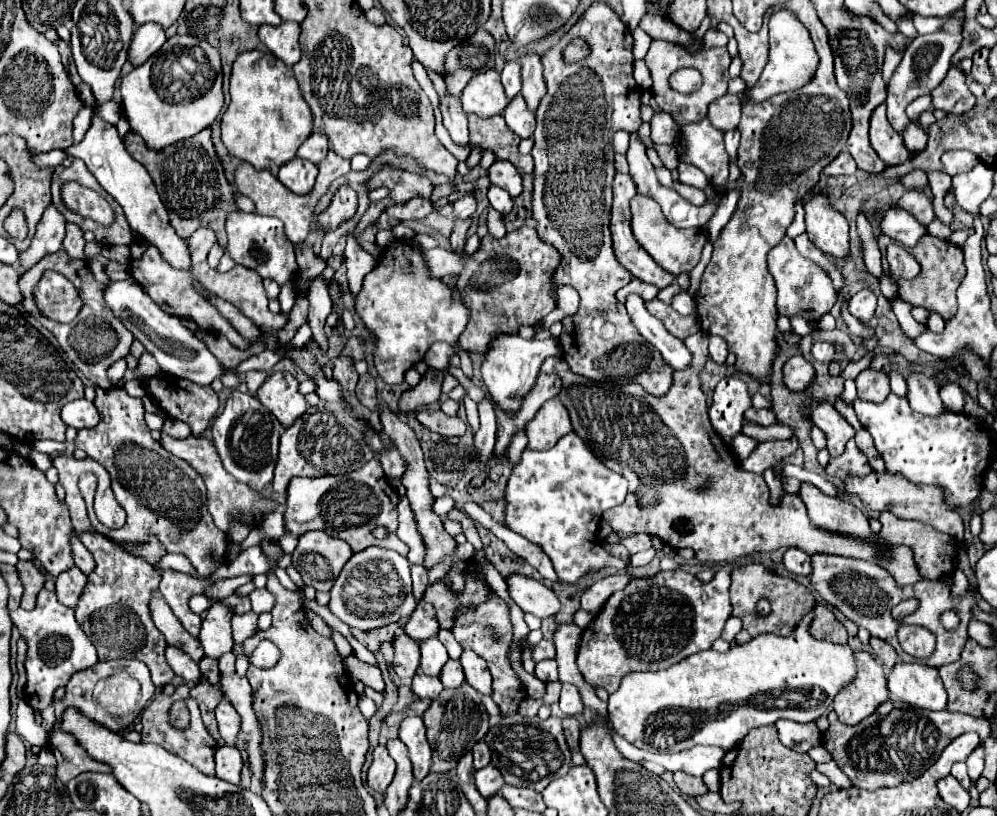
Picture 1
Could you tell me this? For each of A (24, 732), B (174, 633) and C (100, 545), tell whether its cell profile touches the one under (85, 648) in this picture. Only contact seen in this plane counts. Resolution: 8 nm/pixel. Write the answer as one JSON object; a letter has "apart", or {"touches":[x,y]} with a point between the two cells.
{"A":{"touches":[29,705]},"B":"apart","C":{"touches":[86,634]}}

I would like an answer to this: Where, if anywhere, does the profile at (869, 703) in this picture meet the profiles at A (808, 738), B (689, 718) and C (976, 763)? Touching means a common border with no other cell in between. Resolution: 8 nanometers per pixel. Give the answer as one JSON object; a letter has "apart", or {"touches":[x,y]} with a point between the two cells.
{"A":"apart","B":{"touches":[848,683]},"C":"apart"}

